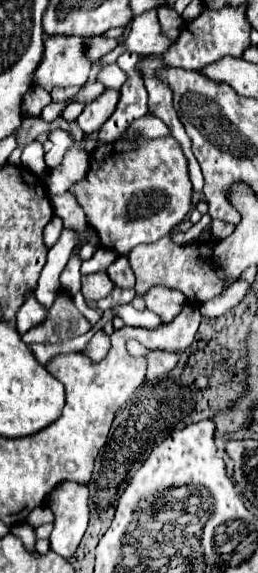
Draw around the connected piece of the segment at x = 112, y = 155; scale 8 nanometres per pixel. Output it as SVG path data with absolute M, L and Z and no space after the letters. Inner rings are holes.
M135 136L95 148L87 176L69 192L75 194L87 224L97 232L99 244L123 256L137 244L167 236L189 214L193 186L187 158L173 136L155 140Z

